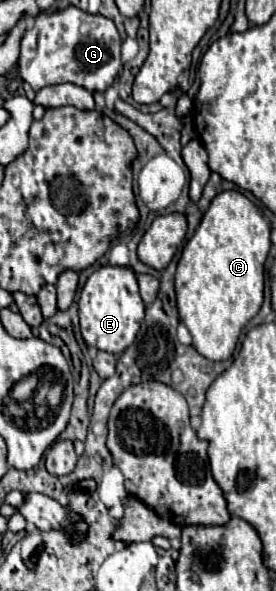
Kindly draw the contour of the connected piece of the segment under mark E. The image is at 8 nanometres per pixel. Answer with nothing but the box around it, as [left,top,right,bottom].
[79,266,145,354]

